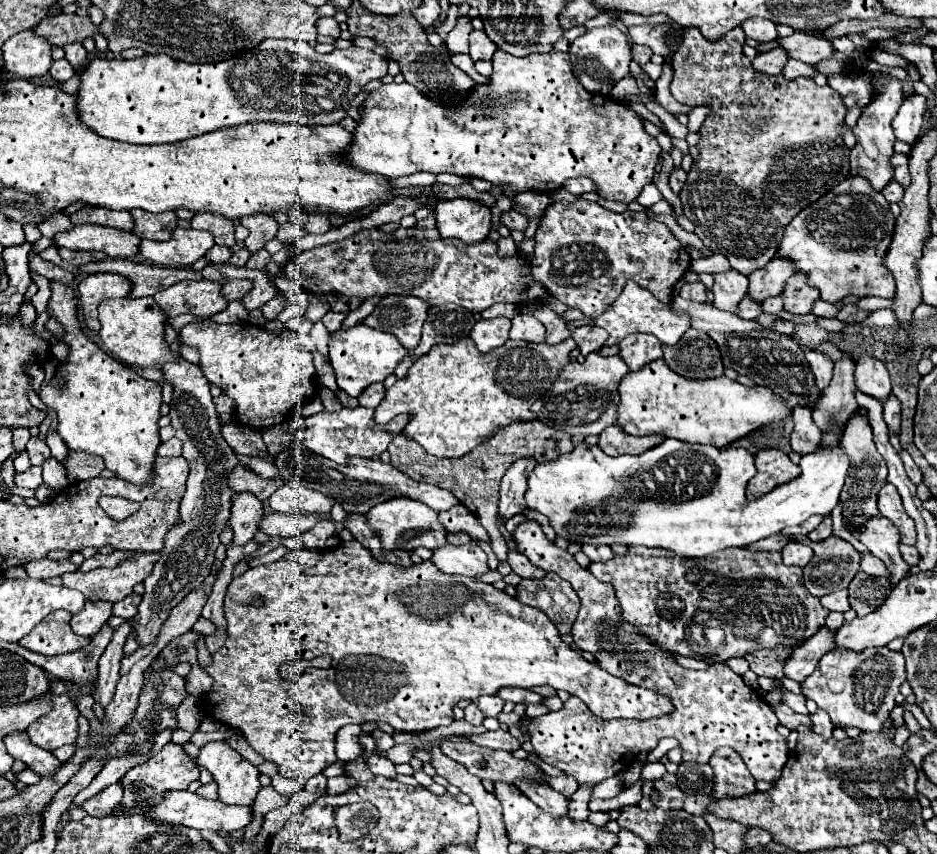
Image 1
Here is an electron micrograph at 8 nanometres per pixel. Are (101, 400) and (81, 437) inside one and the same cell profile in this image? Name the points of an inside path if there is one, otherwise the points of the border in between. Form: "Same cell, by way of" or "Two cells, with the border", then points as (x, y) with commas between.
Same cell, by way of (89, 429)

